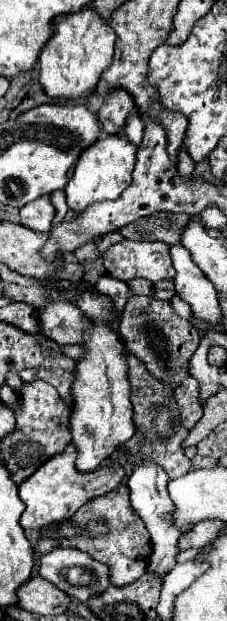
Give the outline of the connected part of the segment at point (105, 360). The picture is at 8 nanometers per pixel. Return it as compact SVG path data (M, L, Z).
M81 284L81 298L77 306L83 314L93 320L93 332L85 338L83 348L85 356L77 364L75 372L75 410L71 414L71 434L73 442L79 450L77 454L77 468L81 472L95 470L103 460L111 458L123 440L129 440L135 432L133 426L133 406L129 400L131 388L127 380L127 364L123 360L123 344L119 342L117 334L117 318L111 310L111 304L101 294L89 294L89 284Z

